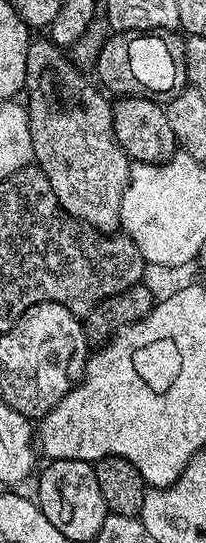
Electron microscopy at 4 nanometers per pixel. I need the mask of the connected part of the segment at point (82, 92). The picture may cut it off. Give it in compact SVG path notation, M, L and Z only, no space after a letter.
M34 38L30 42L23 95L29 98L33 157L47 181L51 181L59 205L71 217L82 219L96 231L113 233L121 225L121 202L129 184L131 160L115 137L113 103L105 100L106 92L85 75L52 39Z

